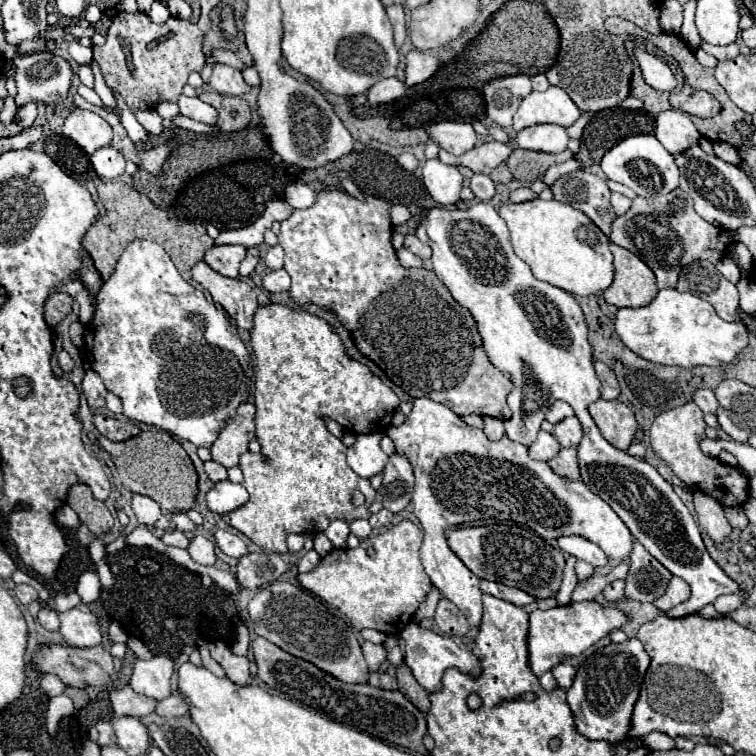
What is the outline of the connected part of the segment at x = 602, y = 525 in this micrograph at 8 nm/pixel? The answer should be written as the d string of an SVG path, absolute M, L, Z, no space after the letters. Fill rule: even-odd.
M418 397L414 399L412 413L406 417L406 421L398 427L388 427L386 435L394 441L396 453L408 457L408 461L414 467L414 497L412 507L414 515L422 523L424 529L424 541L420 547L420 559L422 565L432 581L432 585L452 601L468 619L470 627L478 627L482 619L482 591L478 589L480 579L456 557L456 553L446 543L446 529L462 523L472 521L516 521L524 523L530 529L534 529L542 539L558 539L562 535L578 535L592 543L596 543L612 561L626 561L632 553L632 533L628 527L624 527L622 519L616 519L616 513L608 503L604 503L598 495L592 495L588 487L582 481L568 481L560 479L546 463L534 461L528 455L528 449L522 443L510 441L508 437L502 437L500 441L488 441L482 429L466 425L452 409L444 407L442 403L432 401L430 397Z

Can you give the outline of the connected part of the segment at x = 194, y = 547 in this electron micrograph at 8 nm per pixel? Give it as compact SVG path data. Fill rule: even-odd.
M196 535L196 537L192 537L192 541L190 541L188 553L190 553L190 557L192 557L196 563L200 563L200 565L214 565L214 563L216 563L216 553L214 553L214 549L216 549L216 545L214 545L210 539L206 539L206 537L202 537L202 535Z

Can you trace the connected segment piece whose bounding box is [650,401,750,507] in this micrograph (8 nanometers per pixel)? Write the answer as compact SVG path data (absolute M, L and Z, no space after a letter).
M688 401L680 407L660 413L652 427L650 427L650 445L654 453L674 471L674 475L684 481L686 485L694 487L696 491L706 493L708 497L716 499L724 507L740 507L748 501L748 477L740 473L740 469L722 463L716 457L708 457L700 449L700 441L706 437L706 423L704 413L696 407L694 401Z

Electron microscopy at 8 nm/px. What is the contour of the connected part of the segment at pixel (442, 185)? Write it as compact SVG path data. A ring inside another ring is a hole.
M432 159L426 161L422 175L428 193L438 205L454 205L460 199L462 175L456 167L444 165L440 159Z

